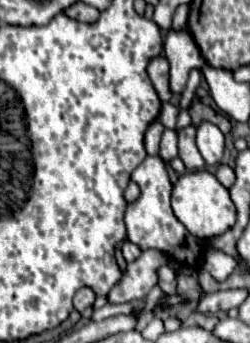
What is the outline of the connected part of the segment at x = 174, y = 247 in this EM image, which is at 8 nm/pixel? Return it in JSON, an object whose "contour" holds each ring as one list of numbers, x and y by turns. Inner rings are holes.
{"contour":[[147,155,145,161,131,173,131,179,139,185,141,195,135,203,127,205,127,210,124,215,124,222,126,225,126,239,131,243,139,245,143,251,145,249,159,249,171,257,175,257,177,261,195,267,197,265,197,257,205,247,199,247,197,239,191,239,187,229,183,227,183,223,175,217,173,209,171,209,171,191,173,185,169,181,167,169,163,159,159,159,159,155],[191,241,195,245,191,245]]}

